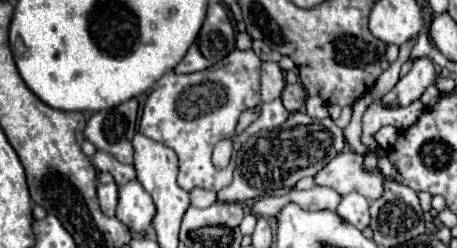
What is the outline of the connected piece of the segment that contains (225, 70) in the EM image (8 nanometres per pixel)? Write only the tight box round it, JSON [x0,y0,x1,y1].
[138,48,290,192]

